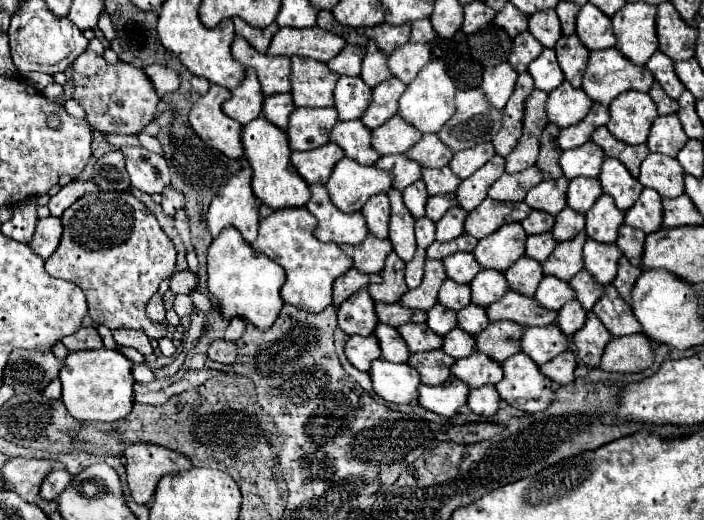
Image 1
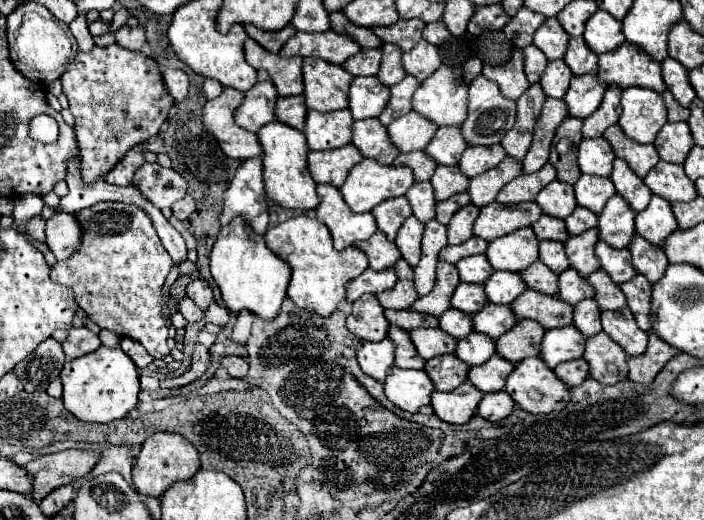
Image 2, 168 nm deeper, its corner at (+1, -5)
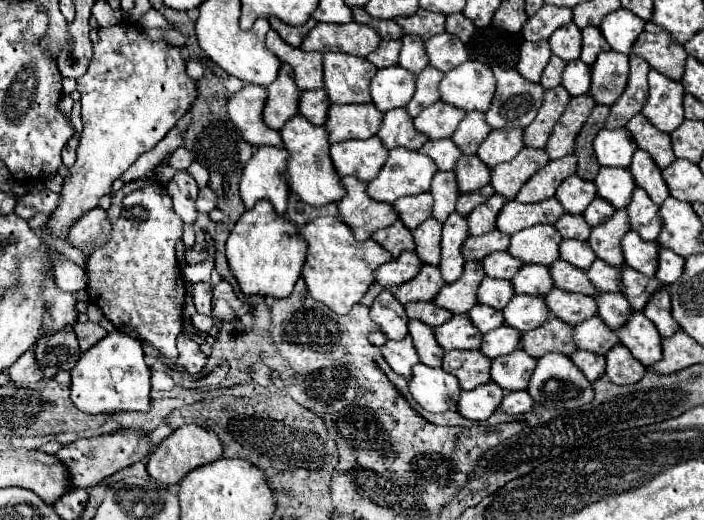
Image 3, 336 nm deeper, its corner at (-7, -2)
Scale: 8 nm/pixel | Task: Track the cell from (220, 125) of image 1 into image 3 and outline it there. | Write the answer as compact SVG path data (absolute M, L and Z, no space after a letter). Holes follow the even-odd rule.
M247 84L235 92L227 102L227 112L233 126L241 132L243 140L251 146L277 146L281 148L281 136L263 124L261 110L265 104L265 88Z

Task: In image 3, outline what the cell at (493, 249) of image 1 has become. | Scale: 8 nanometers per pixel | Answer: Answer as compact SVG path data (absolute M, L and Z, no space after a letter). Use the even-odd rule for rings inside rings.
M537 224L525 230L519 230L511 236L509 254L523 264L541 264L551 266L553 260L559 260L557 246L561 236L557 236L555 226L551 224Z

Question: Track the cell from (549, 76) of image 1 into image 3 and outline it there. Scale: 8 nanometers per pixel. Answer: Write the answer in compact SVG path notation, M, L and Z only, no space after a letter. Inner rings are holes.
M571 60L567 62L563 76L561 76L561 86L571 94L571 96L581 96L589 92L589 66L585 66L581 60Z

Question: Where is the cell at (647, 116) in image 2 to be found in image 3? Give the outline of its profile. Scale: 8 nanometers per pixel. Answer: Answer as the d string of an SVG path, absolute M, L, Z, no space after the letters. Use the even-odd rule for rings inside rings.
M655 70L649 72L649 94L643 104L641 114L659 130L673 132L681 126L683 118L683 86L681 82L673 82Z

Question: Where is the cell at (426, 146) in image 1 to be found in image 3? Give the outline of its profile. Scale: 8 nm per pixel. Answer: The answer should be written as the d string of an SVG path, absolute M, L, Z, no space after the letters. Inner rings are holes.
M467 114L459 122L451 140L457 144L461 154L473 156L487 134L489 134L489 126L485 126L485 114Z

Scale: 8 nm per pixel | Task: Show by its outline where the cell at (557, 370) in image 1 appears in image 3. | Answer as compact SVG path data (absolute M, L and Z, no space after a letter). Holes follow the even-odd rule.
M577 350L571 354L571 360L589 382L595 382L605 372L605 358L599 354L589 354L589 352Z

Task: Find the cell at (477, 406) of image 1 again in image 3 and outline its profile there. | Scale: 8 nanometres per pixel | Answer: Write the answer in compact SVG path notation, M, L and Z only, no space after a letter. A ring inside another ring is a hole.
M525 390L509 392L503 396L499 408L505 414L523 414L523 412L529 412L533 408L533 398L529 398L529 394Z

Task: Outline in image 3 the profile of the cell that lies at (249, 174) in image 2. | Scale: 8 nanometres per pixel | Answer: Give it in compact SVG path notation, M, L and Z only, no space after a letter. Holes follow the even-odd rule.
M261 146L255 150L247 162L239 192L245 208L253 208L259 200L269 200L275 208L275 214L283 216L287 208L287 182L285 182L285 148Z

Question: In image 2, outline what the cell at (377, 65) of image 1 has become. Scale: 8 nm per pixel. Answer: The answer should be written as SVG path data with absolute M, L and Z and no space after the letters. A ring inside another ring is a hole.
M383 43L383 61L381 61L381 69L377 73L379 81L383 81L385 85L395 85L399 83L407 73L401 65L401 49L397 49L397 45L393 43Z

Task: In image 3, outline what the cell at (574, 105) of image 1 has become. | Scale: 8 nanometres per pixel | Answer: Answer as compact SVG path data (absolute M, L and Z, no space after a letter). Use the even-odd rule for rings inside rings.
M601 52L591 66L589 94L597 104L611 106L625 90L629 74L629 56L617 52Z

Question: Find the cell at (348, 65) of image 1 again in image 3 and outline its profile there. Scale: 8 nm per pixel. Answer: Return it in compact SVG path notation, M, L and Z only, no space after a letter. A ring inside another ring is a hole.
M389 40L389 42L381 42L377 46L377 50L373 50L367 60L371 64L375 64L377 68L387 68L387 66L393 66L397 64L397 54L399 54L399 48L401 48L401 40Z

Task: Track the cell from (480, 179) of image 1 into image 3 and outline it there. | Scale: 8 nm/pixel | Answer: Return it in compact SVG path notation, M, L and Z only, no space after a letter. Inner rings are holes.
M523 148L513 160L503 162L491 170L491 186L495 194L501 194L507 200L515 200L521 186L547 162L549 158L545 158L543 150Z

